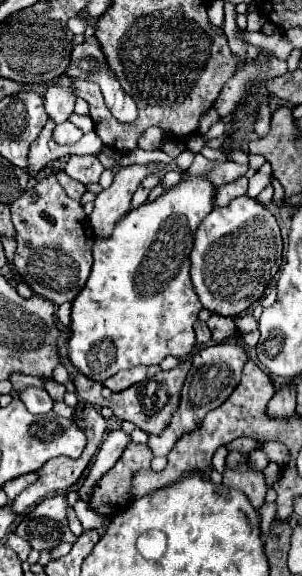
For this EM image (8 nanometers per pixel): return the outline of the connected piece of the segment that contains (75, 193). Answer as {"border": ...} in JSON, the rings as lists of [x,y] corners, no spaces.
{"border":[[[58,172],[56,178],[58,178],[58,182],[62,184],[62,188],[66,190],[66,194],[68,194],[72,200],[78,200],[78,202],[80,202],[82,194],[86,192],[86,186],[84,186],[84,184],[78,184],[78,180],[72,180],[72,178],[66,176],[64,172]]]}

